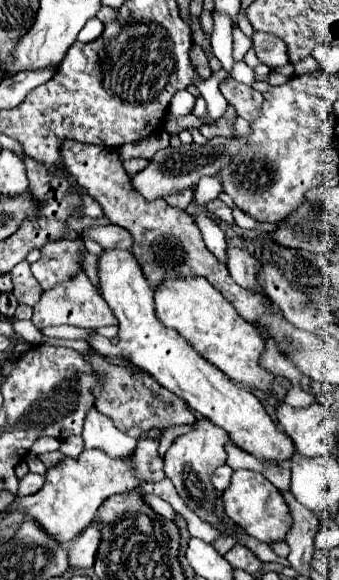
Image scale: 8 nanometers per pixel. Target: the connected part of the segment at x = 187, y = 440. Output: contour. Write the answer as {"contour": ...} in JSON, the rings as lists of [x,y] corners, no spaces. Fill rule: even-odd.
{"contour":[[[198,419],[194,423],[192,431],[176,437],[164,455],[164,473],[168,479],[172,479],[178,495],[186,501],[188,507],[192,507],[192,511],[196,515],[200,515],[202,519],[210,519],[210,523],[220,529],[222,537],[212,543],[212,547],[220,555],[226,555],[236,545],[234,525],[230,521],[216,517],[216,513],[212,511],[212,507],[216,507],[216,495],[214,495],[214,489],[210,485],[210,479],[212,479],[214,469],[226,463],[226,449],[224,449],[226,443],[228,443],[228,433],[222,433],[222,429],[212,425],[208,419]]]}

